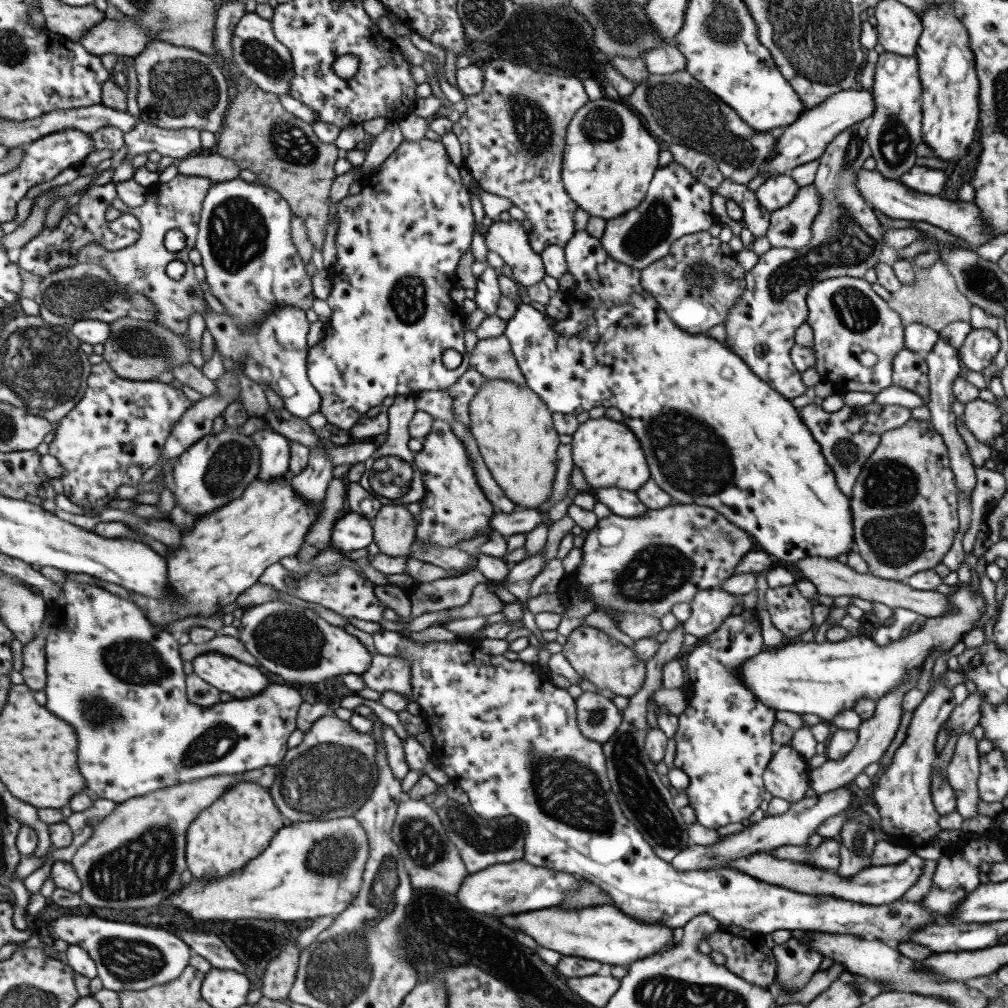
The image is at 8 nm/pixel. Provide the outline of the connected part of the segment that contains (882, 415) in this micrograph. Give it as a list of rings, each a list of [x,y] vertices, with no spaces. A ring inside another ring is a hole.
[[[876,402],[866,406],[846,406],[834,412],[826,412],[821,405],[811,403],[798,409],[801,420],[812,433],[814,440],[821,446],[822,454],[828,466],[834,470],[838,488],[849,499],[852,498],[852,488],[862,472],[862,466],[870,458],[878,446],[882,434],[903,426],[912,419],[911,410],[898,405],[880,406]]]

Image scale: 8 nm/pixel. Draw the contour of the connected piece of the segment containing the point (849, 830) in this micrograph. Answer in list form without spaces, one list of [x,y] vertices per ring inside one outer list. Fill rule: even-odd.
[[[848,818],[840,828],[837,838],[840,844],[841,863],[834,871],[842,878],[850,878],[874,866],[870,856],[877,841],[870,826]]]

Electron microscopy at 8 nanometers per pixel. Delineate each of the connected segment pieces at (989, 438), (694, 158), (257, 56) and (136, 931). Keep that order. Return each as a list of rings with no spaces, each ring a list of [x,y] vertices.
[[[978,398],[965,404],[963,420],[968,429],[970,429],[972,434],[974,434],[980,442],[991,446],[995,438],[1002,434],[1002,424],[1000,422],[1001,416],[1002,412],[998,405]]]
[[[678,144],[670,145],[668,151],[676,163],[683,164],[699,182],[706,184],[713,192],[723,182],[723,175],[718,169],[718,163],[710,156]]]
[[[245,11],[232,32],[234,63],[240,73],[254,81],[266,92],[277,95],[290,92],[290,82],[294,78],[291,52],[274,35],[270,20],[260,18],[255,12]]]
[[[62,915],[46,922],[52,940],[65,940],[82,947],[94,960],[97,976],[109,991],[142,991],[172,982],[190,964],[190,946],[179,936],[159,926],[104,919],[98,916]]]

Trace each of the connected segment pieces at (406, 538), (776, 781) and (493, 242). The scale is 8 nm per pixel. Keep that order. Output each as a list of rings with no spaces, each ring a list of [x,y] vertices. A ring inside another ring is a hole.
[[[382,504],[373,524],[373,541],[388,556],[410,557],[418,521],[406,504]]]
[[[792,745],[776,747],[763,774],[765,788],[774,797],[791,803],[806,797],[810,788],[807,760]]]
[[[514,218],[509,222],[494,221],[485,234],[487,248],[502,257],[514,273],[514,282],[524,287],[535,286],[546,275],[542,257],[528,243],[528,234]]]

